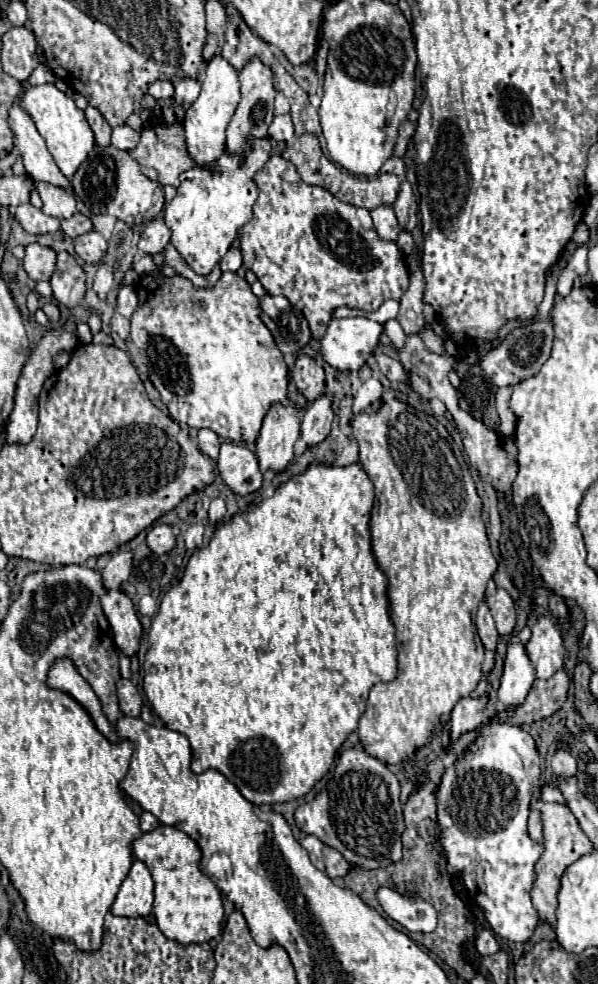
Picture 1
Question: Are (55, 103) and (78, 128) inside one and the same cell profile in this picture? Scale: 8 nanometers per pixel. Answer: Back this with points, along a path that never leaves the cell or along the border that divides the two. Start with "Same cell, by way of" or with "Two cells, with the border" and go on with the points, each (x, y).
Same cell, by way of (62, 107), (70, 122)

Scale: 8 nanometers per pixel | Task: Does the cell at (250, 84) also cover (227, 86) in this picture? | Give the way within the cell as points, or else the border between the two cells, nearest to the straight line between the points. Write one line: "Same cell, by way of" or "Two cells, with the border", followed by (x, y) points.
Two cells, with the border (225, 151), (226, 129), (241, 101), (238, 73)

